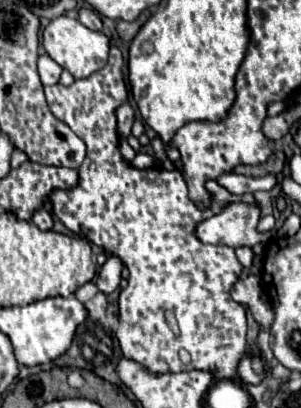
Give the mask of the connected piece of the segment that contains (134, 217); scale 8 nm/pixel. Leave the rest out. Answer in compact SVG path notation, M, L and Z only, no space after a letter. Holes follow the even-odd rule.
M116 46L110 48L110 58L108 58L106 66L104 66L102 70L94 72L90 78L74 80L72 86L62 86L62 84L46 86L44 92L46 92L46 100L48 100L48 106L50 106L52 114L54 114L58 120L66 122L66 124L84 140L84 144L86 144L86 148L88 148L86 158L84 158L82 166L78 168L78 172L80 172L80 184L78 184L76 188L72 188L72 190L54 190L52 196L50 196L52 210L54 210L54 214L64 222L64 226L66 226L70 232L74 232L74 234L80 236L80 238L84 236L88 242L92 242L92 244L96 244L96 246L102 246L102 248L104 248L106 252L110 252L110 254L120 256L122 262L124 262L124 266L130 270L128 286L120 292L120 298L118 298L118 304L120 304L120 324L118 324L118 330L116 330L116 338L118 338L118 342L120 342L122 354L124 354L126 358L132 358L132 360L140 362L144 368L148 368L148 370L154 372L154 374L188 372L188 370L212 370L212 372L218 374L218 378L236 378L238 362L242 360L242 356L244 356L247 348L247 316L246 308L244 308L242 304L238 304L238 302L232 300L230 288L232 288L232 284L240 278L240 274L242 274L242 264L238 262L238 258L236 258L236 254L234 254L232 248L228 248L228 246L208 246L208 244L202 244L202 242L194 236L194 228L196 228L198 222L202 222L202 220L218 214L218 212L224 208L226 202L252 202L254 196L252 196L252 194L234 196L234 194L230 194L226 188L222 188L216 180L208 180L208 182L206 182L206 190L208 190L208 194L210 194L210 206L208 206L208 208L200 208L200 206L196 206L196 204L188 198L188 188L186 188L184 176L182 176L178 170L166 170L166 168L156 168L156 166L146 168L146 170L138 170L138 168L134 168L130 162L126 162L126 160L122 158L122 154L120 154L120 150L118 150L116 108L126 102L126 88L124 88L124 78L122 78L122 52L120 52ZM166 310L172 310L172 312L176 314L176 320L178 320L178 326L180 326L180 336L176 336L176 334L170 330L170 326L166 324L166 320L164 320L164 312L166 312ZM182 348L188 350L188 354L190 354L190 362L188 362L188 364L184 364L184 362L180 360L180 350L182 350Z

